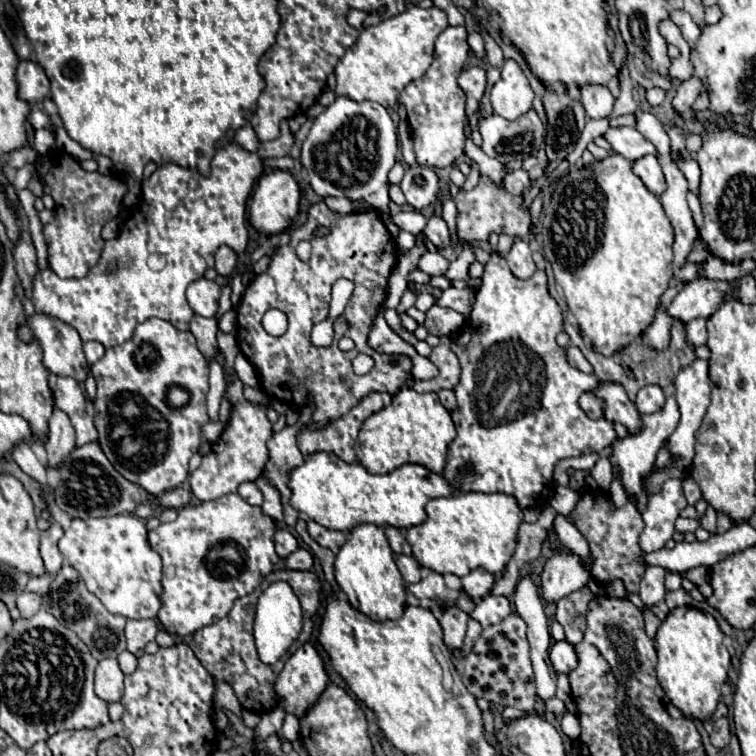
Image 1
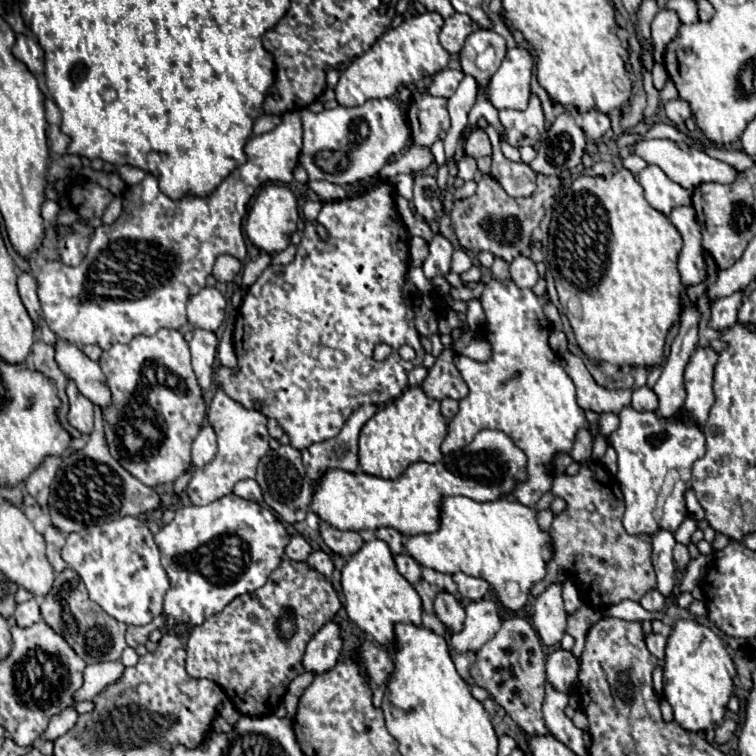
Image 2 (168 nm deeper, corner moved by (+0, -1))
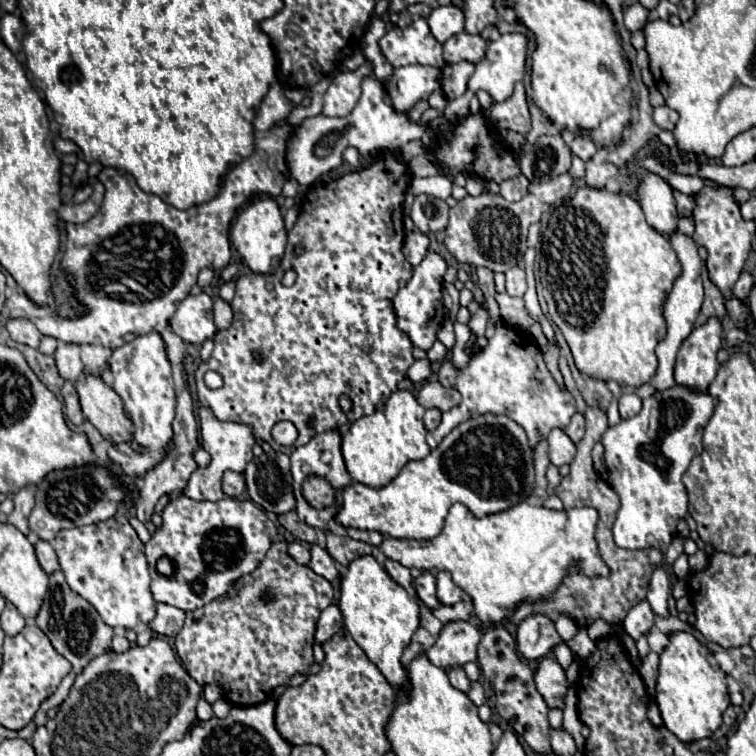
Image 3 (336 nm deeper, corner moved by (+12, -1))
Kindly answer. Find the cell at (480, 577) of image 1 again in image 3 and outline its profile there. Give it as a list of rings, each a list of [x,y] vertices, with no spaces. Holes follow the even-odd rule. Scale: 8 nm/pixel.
[[[442,570],[442,572],[438,572],[438,576],[436,576],[436,596],[438,596],[438,600],[442,602],[442,604],[446,604],[446,606],[452,606],[452,604],[456,604],[456,602],[460,602],[460,600],[470,600],[468,596],[466,596],[466,592],[462,592],[454,582],[452,582],[452,576],[450,576],[450,572],[446,572],[446,570]]]

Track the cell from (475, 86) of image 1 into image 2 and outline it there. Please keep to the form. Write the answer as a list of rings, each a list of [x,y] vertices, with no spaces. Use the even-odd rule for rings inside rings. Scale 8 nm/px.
[[[442,70],[434,80],[432,84],[428,86],[428,92],[432,96],[444,96],[444,98],[450,98],[452,92],[458,88],[460,80],[464,78],[464,72],[462,70]]]

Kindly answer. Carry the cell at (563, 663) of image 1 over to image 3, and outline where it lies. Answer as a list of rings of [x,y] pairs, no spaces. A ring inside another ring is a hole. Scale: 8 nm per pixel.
[[[552,658],[540,660],[540,666],[534,674],[534,682],[536,682],[536,688],[542,694],[544,702],[550,708],[564,708],[568,680],[566,680],[562,666],[556,660],[552,660]]]

